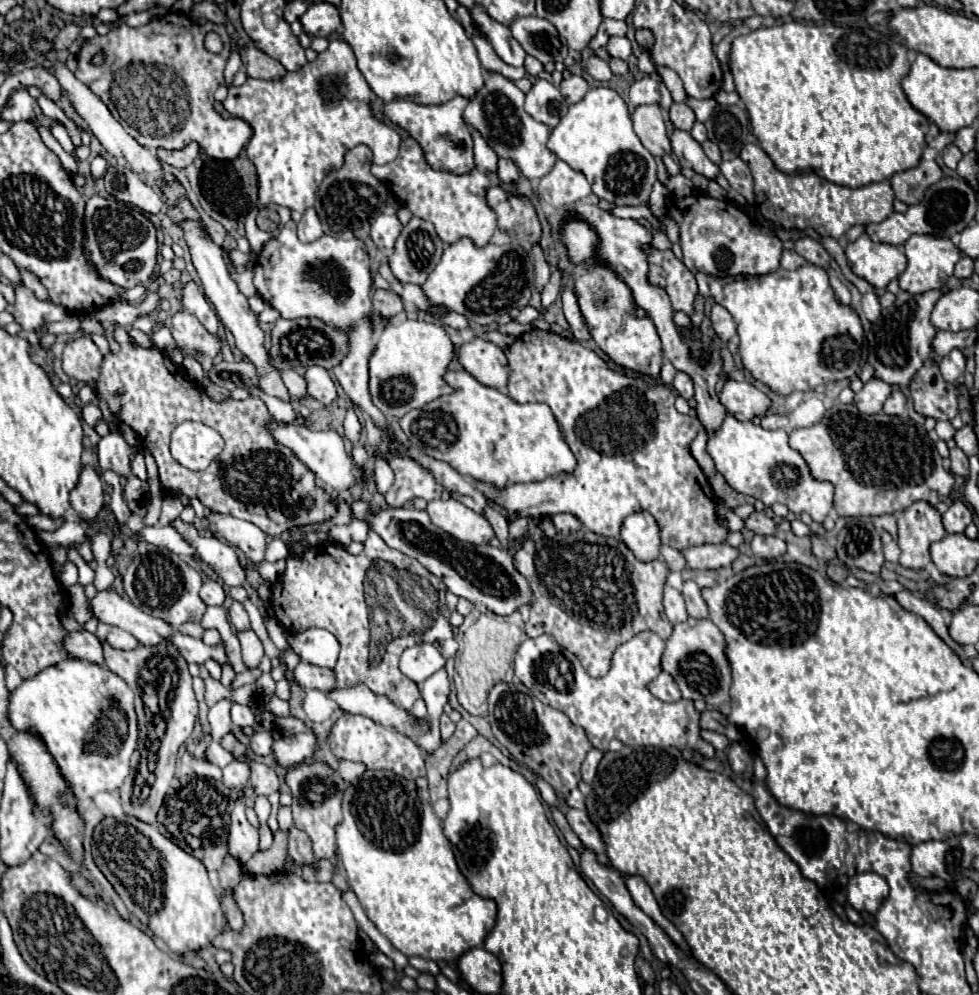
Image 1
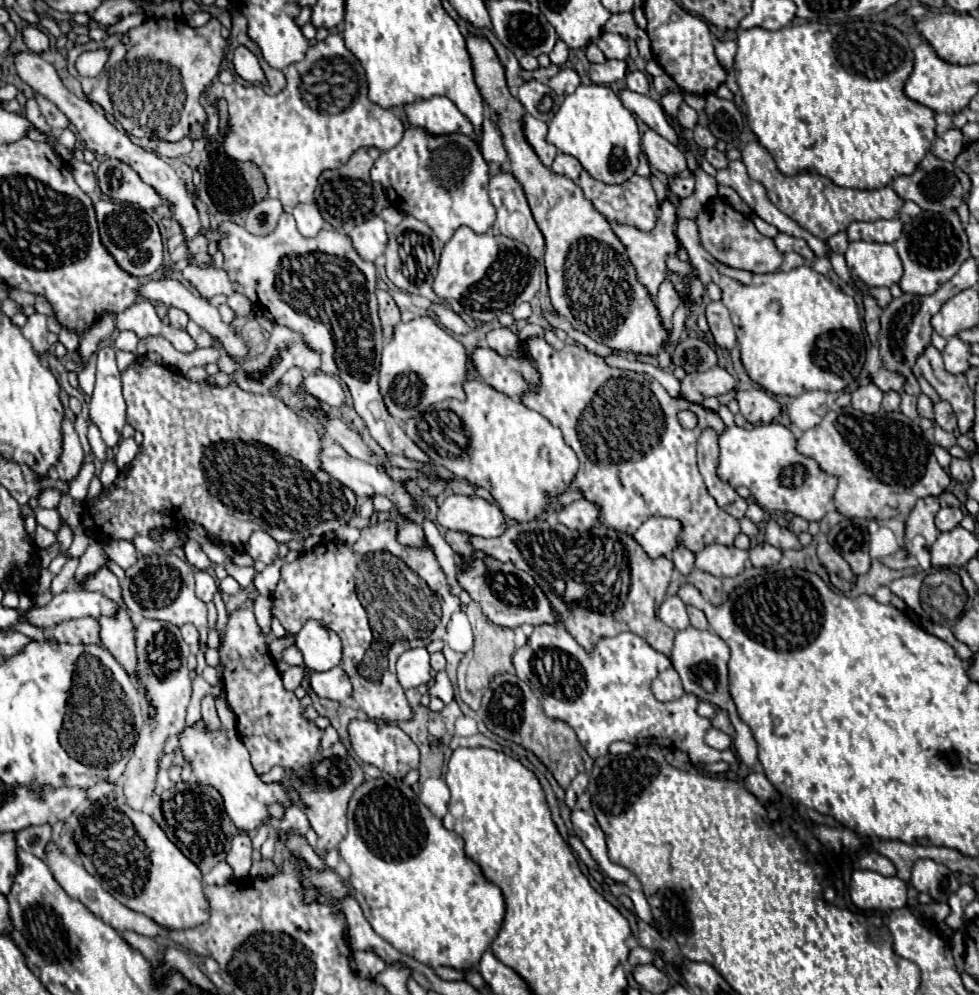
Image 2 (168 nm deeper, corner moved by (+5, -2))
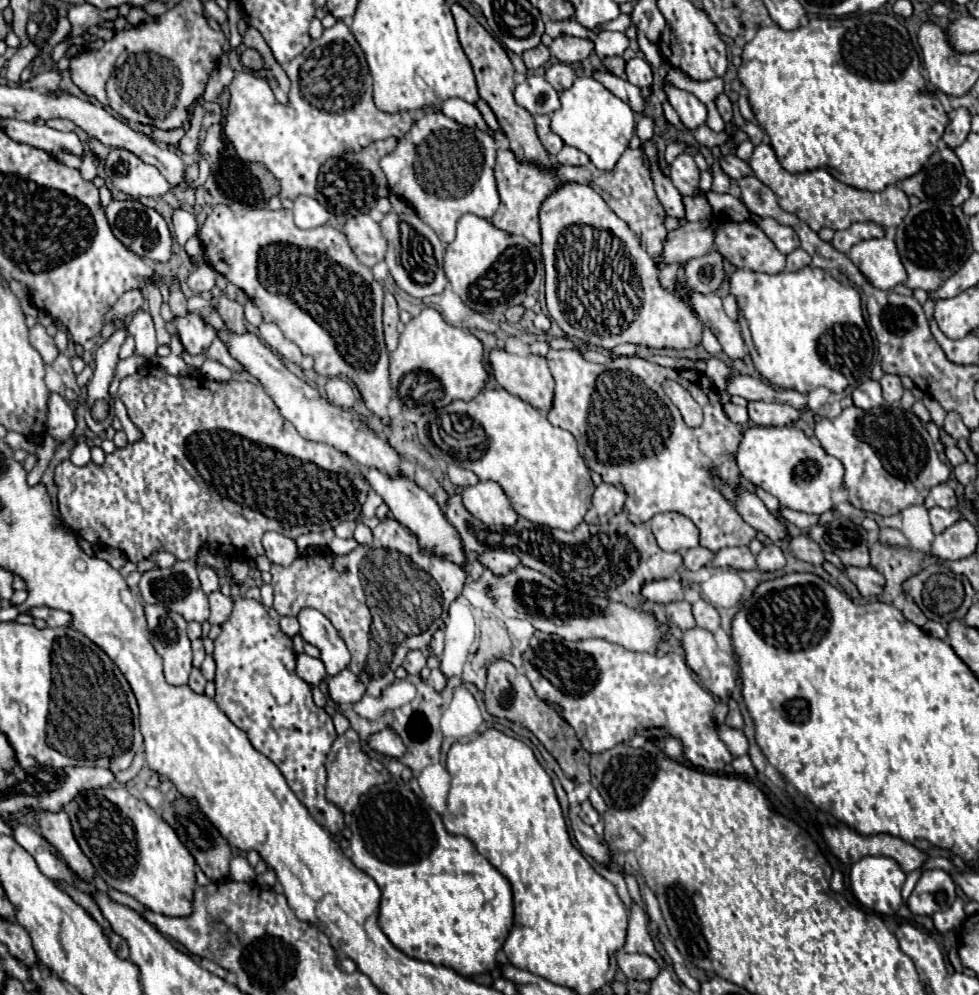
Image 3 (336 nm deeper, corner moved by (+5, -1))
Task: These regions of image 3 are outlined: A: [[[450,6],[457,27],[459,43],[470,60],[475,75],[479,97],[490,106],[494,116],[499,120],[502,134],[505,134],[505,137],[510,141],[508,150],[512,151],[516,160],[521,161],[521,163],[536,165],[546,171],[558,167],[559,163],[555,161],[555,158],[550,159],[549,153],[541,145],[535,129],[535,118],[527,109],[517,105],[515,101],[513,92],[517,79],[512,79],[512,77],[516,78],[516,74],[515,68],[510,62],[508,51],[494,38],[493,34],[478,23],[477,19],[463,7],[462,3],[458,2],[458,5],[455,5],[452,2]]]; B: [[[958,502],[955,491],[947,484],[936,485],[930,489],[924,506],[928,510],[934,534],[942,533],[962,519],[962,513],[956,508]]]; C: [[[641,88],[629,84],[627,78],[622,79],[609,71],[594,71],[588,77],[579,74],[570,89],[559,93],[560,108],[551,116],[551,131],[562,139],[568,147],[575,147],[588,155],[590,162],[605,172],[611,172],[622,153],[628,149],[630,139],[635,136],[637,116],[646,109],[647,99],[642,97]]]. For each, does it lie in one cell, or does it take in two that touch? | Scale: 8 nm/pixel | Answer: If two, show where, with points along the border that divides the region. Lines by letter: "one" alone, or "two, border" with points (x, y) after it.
A: one
B: two, border (955, 508), (945, 508), (937, 505), (932, 506), (928, 510)
C: two, border (591, 75), (621, 98), (637, 115)

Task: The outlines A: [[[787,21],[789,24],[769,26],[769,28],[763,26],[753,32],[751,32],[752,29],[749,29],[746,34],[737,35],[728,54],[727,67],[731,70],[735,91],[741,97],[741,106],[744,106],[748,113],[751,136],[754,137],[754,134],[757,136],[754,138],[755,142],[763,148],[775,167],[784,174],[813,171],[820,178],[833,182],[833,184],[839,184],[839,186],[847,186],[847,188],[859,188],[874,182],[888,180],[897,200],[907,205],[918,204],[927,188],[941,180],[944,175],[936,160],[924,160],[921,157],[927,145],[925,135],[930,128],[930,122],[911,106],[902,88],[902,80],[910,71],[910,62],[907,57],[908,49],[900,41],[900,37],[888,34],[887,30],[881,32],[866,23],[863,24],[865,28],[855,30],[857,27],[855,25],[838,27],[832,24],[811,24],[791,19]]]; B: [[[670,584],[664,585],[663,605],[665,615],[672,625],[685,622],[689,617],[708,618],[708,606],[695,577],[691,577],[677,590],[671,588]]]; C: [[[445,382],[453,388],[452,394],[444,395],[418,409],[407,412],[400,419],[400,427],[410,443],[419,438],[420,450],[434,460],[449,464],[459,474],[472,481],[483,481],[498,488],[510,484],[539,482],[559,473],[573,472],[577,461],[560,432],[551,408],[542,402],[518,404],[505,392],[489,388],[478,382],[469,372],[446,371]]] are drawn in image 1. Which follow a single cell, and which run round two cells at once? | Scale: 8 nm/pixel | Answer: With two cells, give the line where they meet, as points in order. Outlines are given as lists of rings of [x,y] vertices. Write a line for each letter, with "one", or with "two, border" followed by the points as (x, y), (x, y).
A: two, border (922, 159), (917, 165), (897, 171), (887, 179)
B: two, border (680, 589), (685, 609), (690, 616)
C: one

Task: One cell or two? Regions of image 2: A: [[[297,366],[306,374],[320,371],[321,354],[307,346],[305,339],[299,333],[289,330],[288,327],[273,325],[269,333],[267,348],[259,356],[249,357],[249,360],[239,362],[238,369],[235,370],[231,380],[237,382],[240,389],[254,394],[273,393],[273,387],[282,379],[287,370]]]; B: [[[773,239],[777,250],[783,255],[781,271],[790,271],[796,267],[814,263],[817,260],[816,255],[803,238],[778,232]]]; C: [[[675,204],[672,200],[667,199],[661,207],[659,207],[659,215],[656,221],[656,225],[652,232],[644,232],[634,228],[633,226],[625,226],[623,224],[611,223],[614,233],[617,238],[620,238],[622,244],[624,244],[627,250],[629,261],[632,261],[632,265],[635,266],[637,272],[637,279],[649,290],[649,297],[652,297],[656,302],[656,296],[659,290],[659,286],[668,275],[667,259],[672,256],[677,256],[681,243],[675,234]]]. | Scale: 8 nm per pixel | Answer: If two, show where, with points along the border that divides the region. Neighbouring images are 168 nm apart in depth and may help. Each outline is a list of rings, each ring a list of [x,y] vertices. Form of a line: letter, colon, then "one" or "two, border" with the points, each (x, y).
A: one
B: two, border (782, 254), (796, 251), (808, 263)
C: one

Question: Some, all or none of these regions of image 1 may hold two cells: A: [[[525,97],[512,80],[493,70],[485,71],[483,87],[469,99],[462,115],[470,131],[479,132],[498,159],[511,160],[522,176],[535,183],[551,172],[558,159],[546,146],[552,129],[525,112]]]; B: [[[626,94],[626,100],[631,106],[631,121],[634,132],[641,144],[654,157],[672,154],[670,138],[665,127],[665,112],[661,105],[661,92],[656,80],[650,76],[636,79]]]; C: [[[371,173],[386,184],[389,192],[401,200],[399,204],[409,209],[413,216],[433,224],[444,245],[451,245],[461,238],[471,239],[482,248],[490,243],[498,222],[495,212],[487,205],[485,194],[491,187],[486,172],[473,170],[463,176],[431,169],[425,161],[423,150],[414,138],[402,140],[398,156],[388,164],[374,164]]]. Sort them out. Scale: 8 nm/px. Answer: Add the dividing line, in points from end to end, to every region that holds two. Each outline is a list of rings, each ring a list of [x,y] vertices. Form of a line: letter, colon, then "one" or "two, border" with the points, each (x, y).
A: one
B: two, border (658, 104), (640, 104), (634, 105), (631, 108)
C: one

